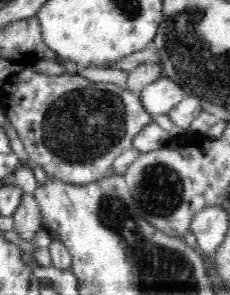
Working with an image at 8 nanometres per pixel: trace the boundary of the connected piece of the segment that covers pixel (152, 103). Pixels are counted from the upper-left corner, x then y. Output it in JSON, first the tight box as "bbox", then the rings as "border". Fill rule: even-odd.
{"bbox":[141,76,183,116],"border":[[[162,76],[148,84],[141,92],[143,108],[152,116],[168,114],[183,98],[183,89],[169,77]]]}

